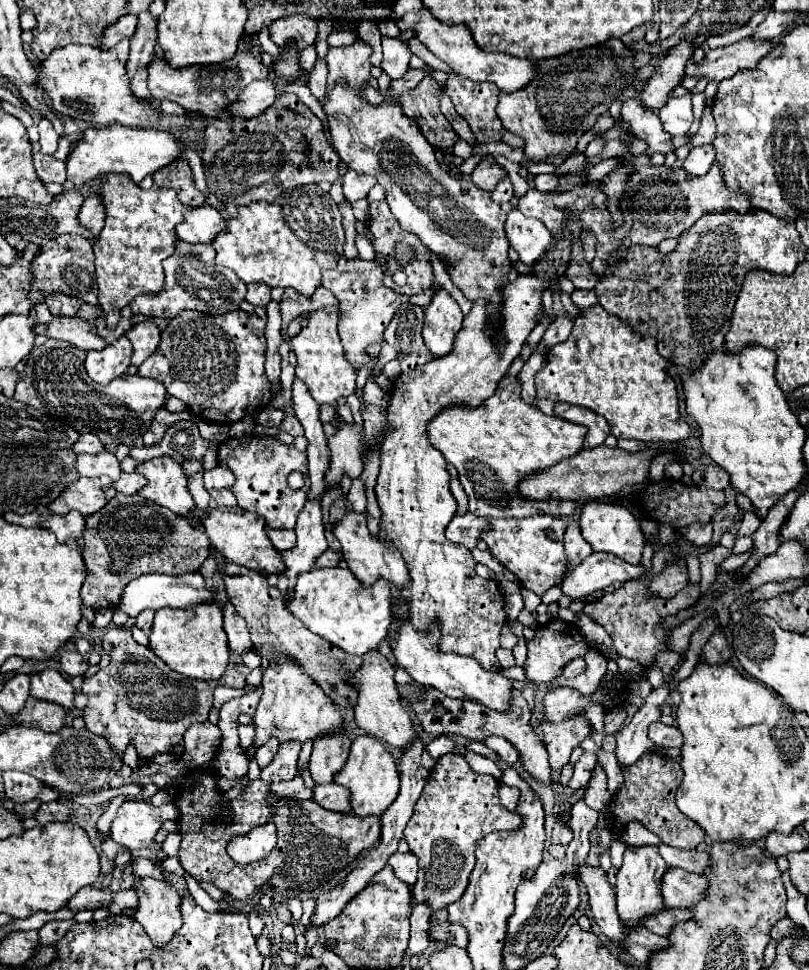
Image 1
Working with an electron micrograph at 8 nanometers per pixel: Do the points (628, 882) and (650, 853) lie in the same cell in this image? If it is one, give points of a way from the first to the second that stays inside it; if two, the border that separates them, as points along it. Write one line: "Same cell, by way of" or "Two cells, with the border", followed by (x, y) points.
Same cell, by way of (621, 876), (642, 855)

